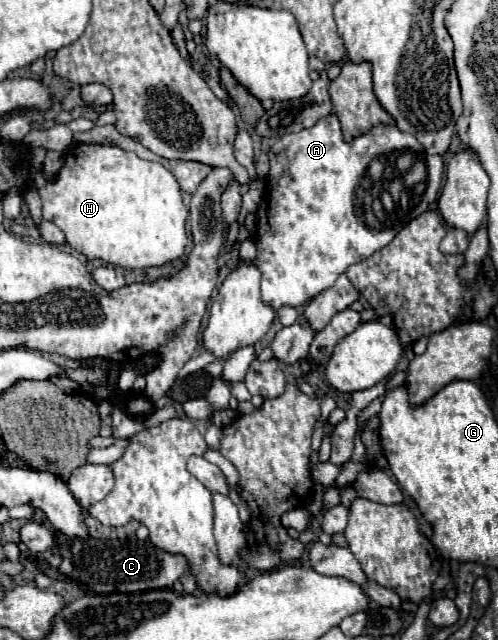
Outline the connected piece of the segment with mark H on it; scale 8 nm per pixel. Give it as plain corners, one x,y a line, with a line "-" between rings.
75,144
67,150
57,176
39,188
39,194
43,218
61,228
67,244
87,258
99,258
123,268
149,268
177,260
185,252
187,210
183,206
179,184
163,164
141,160
135,152
125,152
119,146

